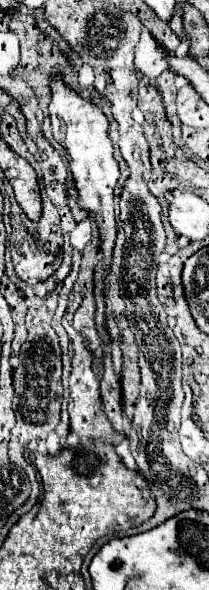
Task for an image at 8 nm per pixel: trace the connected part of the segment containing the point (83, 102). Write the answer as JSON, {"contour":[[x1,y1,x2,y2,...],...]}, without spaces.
{"contour":[[60,75,52,77,50,83,50,119,52,133,58,143,62,143,68,159,68,167,74,175,78,189,78,205,90,211,100,227,104,261,110,265,112,247,116,239,116,223,114,223,114,187,118,181,118,163,112,155,112,141,108,137,108,119,104,111,94,105,90,99,80,97,72,87,68,87]]}

